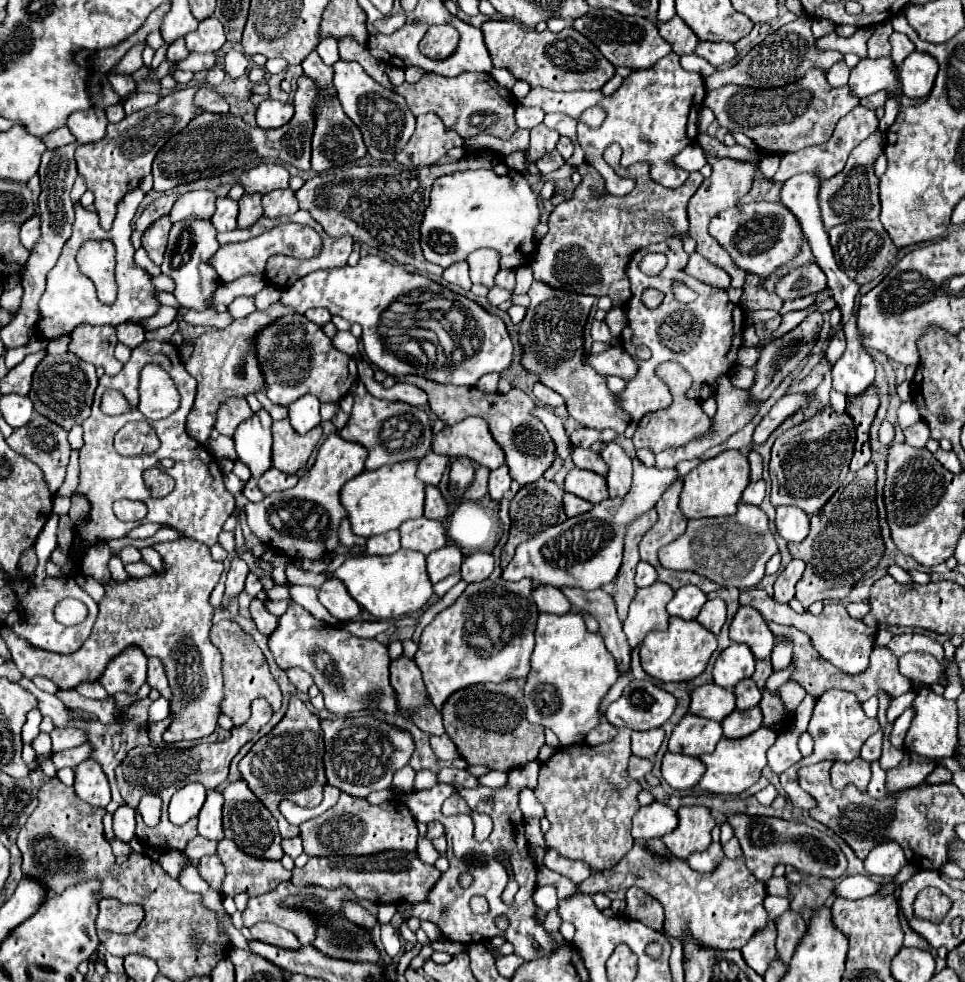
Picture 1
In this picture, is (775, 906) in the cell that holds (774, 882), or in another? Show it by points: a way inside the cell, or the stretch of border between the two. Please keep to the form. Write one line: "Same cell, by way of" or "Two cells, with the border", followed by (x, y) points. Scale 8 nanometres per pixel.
Two cells, with the border (768, 894), (789, 898)

